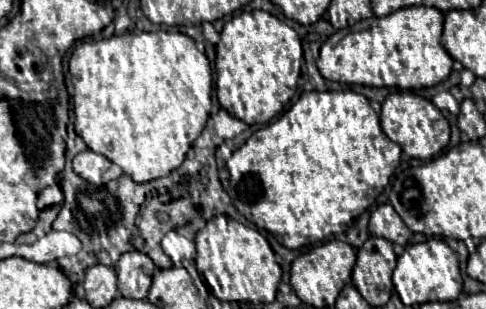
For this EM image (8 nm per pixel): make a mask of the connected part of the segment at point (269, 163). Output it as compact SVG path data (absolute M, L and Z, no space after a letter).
M304 92L300 96L300 100L290 108L286 110L280 118L276 118L274 122L270 122L268 126L256 130L242 148L234 150L230 160L226 162L228 166L228 172L230 172L230 186L228 186L228 196L232 200L232 204L236 206L236 210L248 220L252 222L258 230L266 230L270 232L282 246L290 248L290 250L306 250L310 246L316 246L318 242L330 238L330 236L336 236L336 234L342 234L346 232L354 220L364 214L372 204L374 200L382 194L382 190L386 188L386 184L390 182L390 176L394 174L394 170L398 168L400 164L400 146L396 142L392 142L380 128L380 118L378 114L374 112L374 108L370 106L368 98L362 96L362 94L356 94L356 92Z

